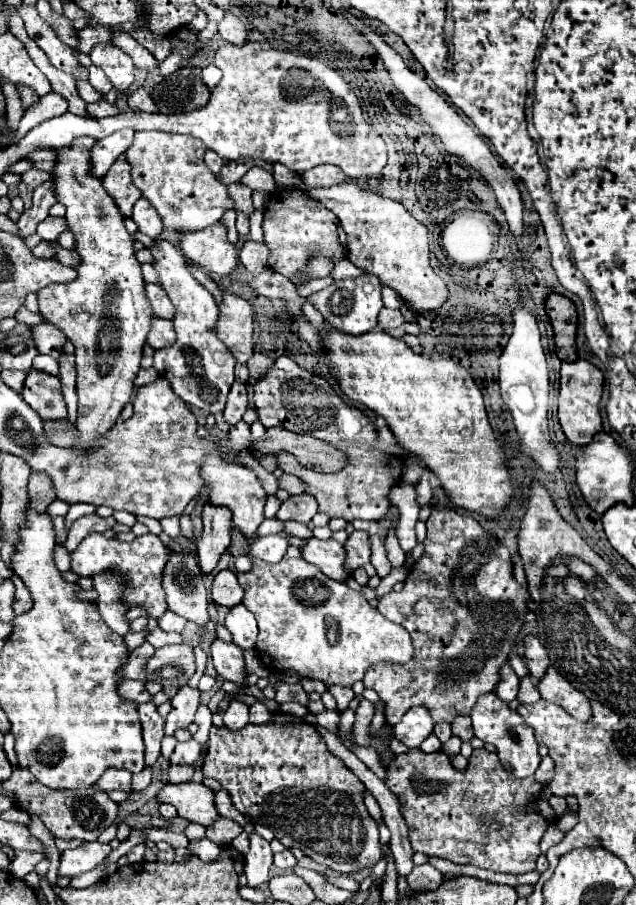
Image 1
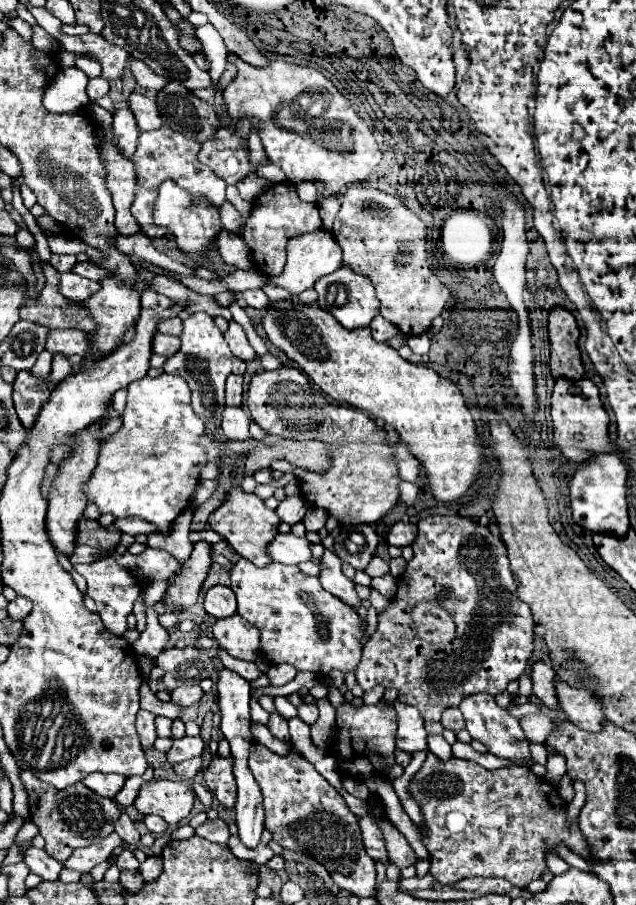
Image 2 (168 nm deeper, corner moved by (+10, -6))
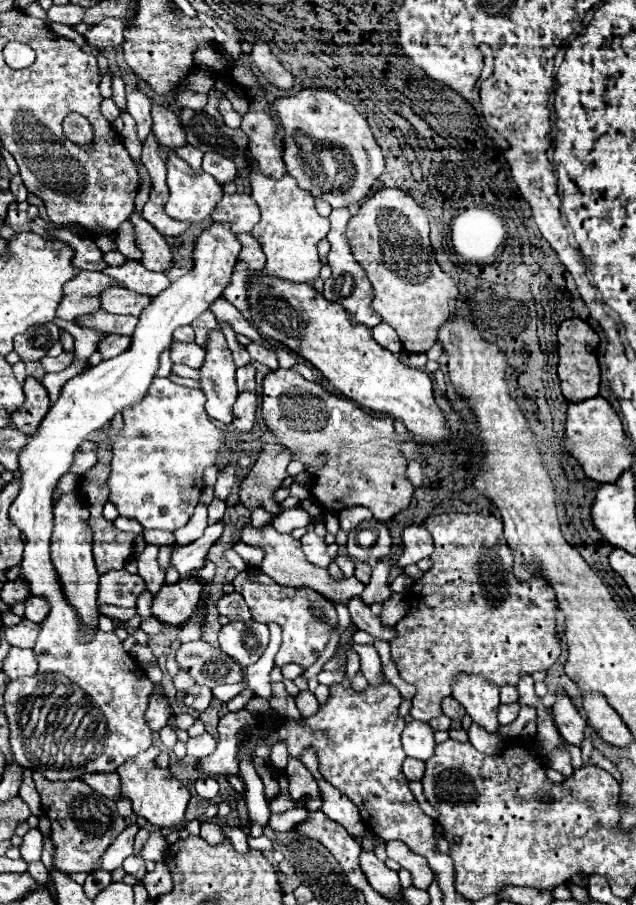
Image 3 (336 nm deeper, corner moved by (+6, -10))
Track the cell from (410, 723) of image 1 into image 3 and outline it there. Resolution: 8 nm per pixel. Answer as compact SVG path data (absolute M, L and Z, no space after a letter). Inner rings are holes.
M410 720L402 732L402 746L410 758L428 760L434 752L434 730L420 720Z

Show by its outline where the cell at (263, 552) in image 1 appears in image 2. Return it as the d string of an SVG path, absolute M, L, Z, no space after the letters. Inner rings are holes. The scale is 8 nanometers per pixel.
M278 534L274 542L268 546L268 554L274 562L280 564L300 564L312 560L310 542L306 538L298 538L290 534Z

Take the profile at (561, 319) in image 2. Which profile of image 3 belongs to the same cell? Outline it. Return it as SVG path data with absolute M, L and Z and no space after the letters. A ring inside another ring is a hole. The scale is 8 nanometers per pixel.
M570 318L560 324L558 328L558 358L560 358L558 378L560 378L562 394L566 396L568 402L580 402L598 394L600 368L598 368L596 356L588 352L588 346L598 346L598 342L600 342L598 334L580 318Z

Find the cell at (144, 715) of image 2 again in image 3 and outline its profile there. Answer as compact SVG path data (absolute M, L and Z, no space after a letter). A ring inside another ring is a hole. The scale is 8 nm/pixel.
M164 692L162 694L152 694L146 716L144 716L148 728L152 732L160 732L168 722L168 714L170 714L170 702L166 700Z

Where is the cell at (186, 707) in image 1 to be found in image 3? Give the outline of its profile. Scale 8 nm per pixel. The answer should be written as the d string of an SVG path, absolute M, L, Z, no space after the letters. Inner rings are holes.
M180 670L180 672L176 674L176 678L174 678L174 686L176 686L176 690L182 690L182 692L186 692L186 694L188 694L188 692L190 692L190 688L194 686L194 680L192 680L186 672L182 672L182 670Z

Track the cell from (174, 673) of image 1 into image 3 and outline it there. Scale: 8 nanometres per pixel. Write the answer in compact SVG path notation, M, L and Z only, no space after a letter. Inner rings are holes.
M204 640L182 644L174 658L198 686L214 688L218 684L234 684L242 680L242 668L220 648L214 648Z

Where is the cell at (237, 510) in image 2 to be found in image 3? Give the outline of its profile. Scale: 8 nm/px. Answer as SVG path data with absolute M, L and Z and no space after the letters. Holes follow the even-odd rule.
M246 524L240 532L240 540L252 548L264 550L264 560L260 564L260 570L268 574L274 582L284 586L310 586L328 600L334 602L346 602L352 596L360 596L364 590L364 584L358 578L344 578L344 580L332 580L326 568L312 566L308 560L304 560L304 554L300 552L300 542L294 540L290 534L280 534L274 530L272 524L266 524L264 528L254 528L252 524Z

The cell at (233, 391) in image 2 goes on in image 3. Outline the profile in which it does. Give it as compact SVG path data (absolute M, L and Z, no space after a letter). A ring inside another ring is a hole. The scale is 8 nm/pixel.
M248 364L244 368L238 368L236 370L236 384L238 384L238 392L254 392L256 388L256 382L254 382L254 366Z

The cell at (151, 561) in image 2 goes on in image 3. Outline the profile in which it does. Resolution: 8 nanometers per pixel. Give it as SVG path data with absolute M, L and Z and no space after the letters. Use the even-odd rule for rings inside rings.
M222 522L208 526L202 538L198 538L198 540L192 542L192 544L186 544L186 546L176 548L176 550L172 552L172 556L170 556L170 564L172 564L182 576L190 574L192 570L202 568L210 544L214 544L214 542L220 538L222 530L224 530L224 524L222 524Z

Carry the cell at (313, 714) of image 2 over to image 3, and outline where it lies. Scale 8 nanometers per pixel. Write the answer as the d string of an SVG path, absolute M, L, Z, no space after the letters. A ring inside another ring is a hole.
M310 690L300 692L300 694L296 696L296 706L298 706L298 710L300 710L300 714L302 714L304 718L314 716L314 714L318 712L318 708L320 708L320 704L318 704L316 696L314 696Z

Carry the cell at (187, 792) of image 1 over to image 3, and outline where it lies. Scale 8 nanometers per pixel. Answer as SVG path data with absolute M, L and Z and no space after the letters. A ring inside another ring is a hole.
M150 746L148 752L142 752L136 756L136 760L128 760L128 764L122 764L118 768L120 780L122 780L122 796L130 798L132 808L138 816L144 816L150 824L160 828L180 826L184 822L184 812L190 802L190 790L170 774L168 768L156 768L154 760L160 754L158 748Z

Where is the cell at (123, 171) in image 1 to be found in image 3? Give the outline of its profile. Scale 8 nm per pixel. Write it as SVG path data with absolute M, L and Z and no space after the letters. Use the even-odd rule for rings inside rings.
M132 212L128 220L132 222L132 228L134 228L136 246L142 250L142 264L148 270L156 270L156 272L170 270L172 268L170 246L156 232L156 228L152 228L138 212Z

